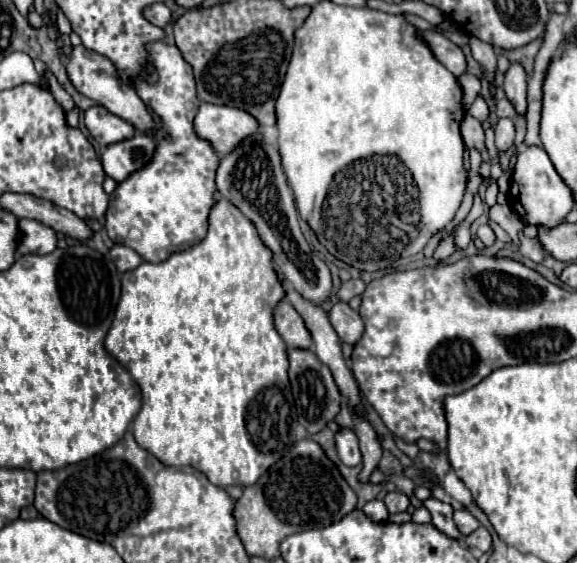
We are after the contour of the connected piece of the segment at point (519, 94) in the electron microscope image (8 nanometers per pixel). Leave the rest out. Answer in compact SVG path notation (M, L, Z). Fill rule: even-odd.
M511 63L507 75L505 75L505 95L517 109L517 117L527 113L527 101L525 101L525 71L521 65Z

